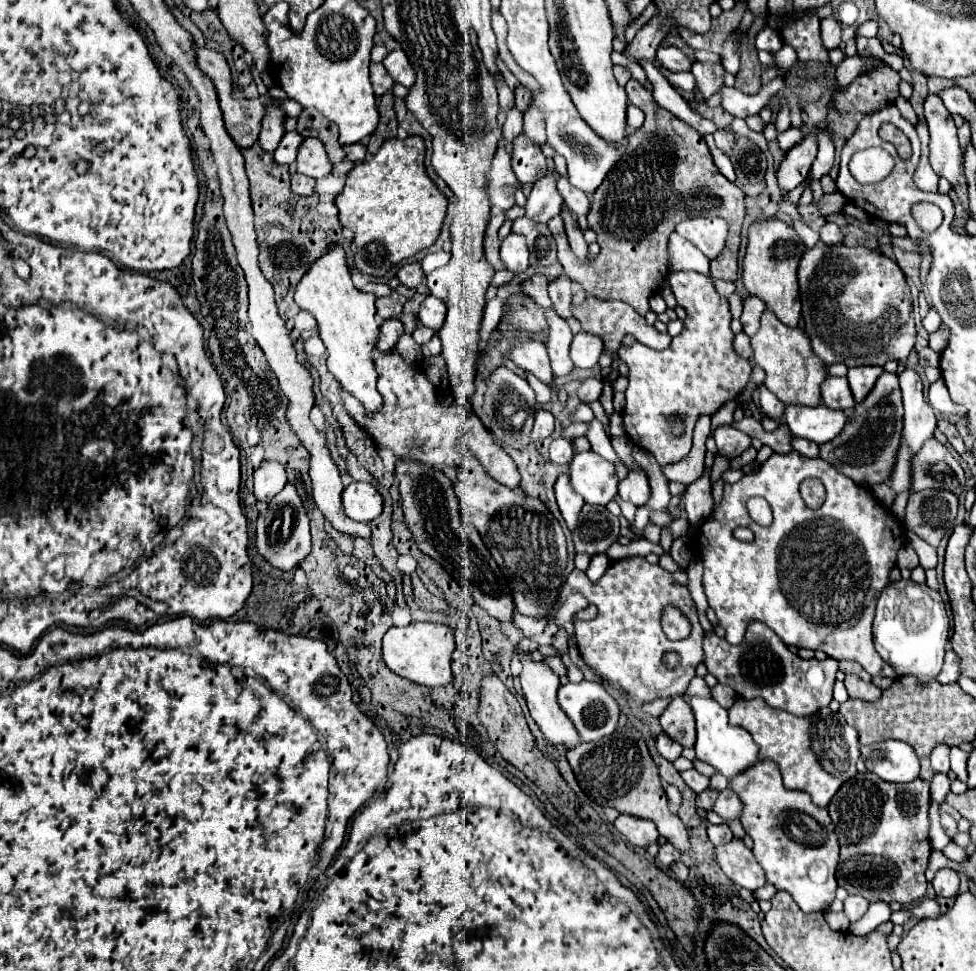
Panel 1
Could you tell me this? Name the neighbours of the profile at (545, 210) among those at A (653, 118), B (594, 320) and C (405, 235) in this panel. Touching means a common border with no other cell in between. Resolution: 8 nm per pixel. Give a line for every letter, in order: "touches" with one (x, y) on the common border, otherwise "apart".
A: touches (552, 217)
B: apart
C: apart

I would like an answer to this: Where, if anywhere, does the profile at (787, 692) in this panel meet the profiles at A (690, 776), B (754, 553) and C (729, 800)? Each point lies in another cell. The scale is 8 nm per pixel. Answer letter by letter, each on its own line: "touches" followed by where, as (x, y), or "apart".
A: apart
B: touches (762, 623)
C: apart

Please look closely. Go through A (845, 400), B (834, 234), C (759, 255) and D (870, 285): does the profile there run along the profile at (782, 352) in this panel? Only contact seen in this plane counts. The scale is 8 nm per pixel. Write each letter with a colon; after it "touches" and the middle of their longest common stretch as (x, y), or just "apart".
A: touches (819, 389)
B: apart
C: touches (779, 319)
D: touches (812, 349)

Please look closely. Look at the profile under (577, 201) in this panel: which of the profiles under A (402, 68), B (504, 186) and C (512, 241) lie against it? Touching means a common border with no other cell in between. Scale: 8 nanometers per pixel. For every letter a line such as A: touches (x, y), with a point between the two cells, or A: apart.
A: apart
B: apart
C: apart

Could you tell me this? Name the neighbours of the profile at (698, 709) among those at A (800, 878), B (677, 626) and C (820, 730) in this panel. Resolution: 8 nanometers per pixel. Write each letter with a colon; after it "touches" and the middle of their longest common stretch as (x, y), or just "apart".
A: touches (744, 770)
B: apart
C: touches (746, 731)

